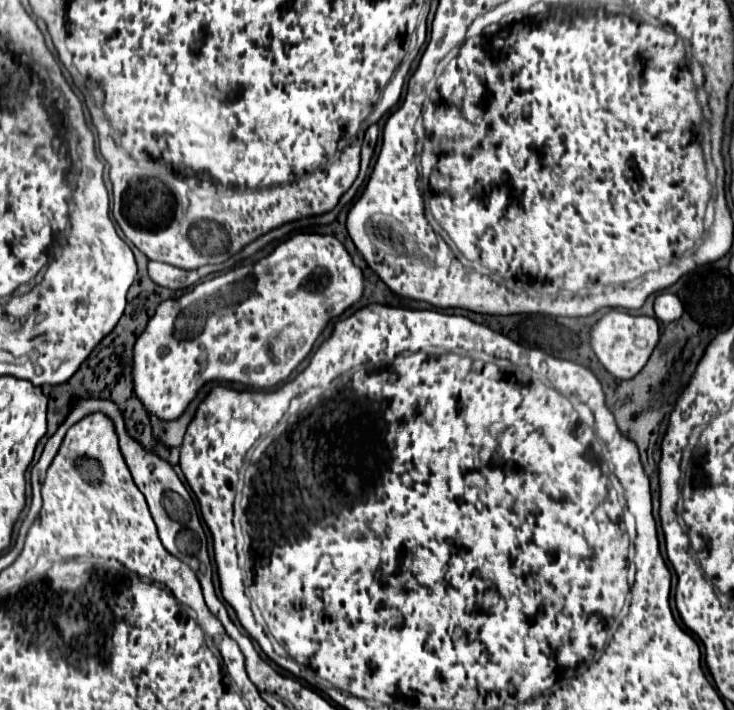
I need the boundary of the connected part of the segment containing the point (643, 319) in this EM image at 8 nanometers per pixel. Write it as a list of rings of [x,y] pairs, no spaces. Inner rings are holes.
[[[610,310],[602,320],[592,326],[590,338],[592,338],[592,350],[596,352],[602,366],[620,380],[634,378],[648,362],[654,346],[658,344],[658,322],[650,316],[632,316],[622,310]]]

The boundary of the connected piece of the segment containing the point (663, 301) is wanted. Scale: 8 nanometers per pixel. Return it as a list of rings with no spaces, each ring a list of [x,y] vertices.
[[[662,292],[656,296],[656,302],[654,302],[654,312],[656,312],[656,318],[664,324],[668,322],[674,322],[682,316],[684,312],[684,306],[680,302],[680,298],[676,294],[670,294],[670,292]]]

